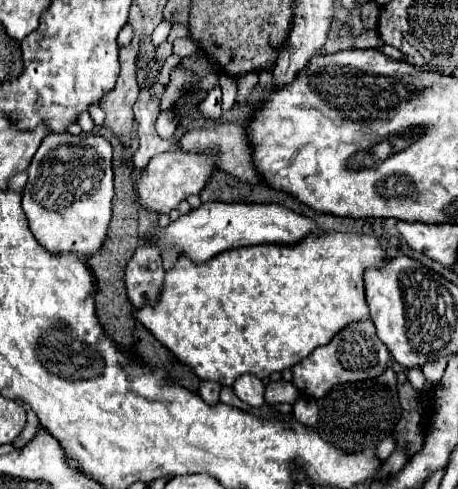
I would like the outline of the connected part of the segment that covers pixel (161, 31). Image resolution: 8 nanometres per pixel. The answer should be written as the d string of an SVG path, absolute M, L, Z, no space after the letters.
M161 22L161 24L155 28L155 32L151 34L151 44L153 44L153 46L159 46L161 42L165 42L169 30L171 30L171 24L169 24L169 22Z

